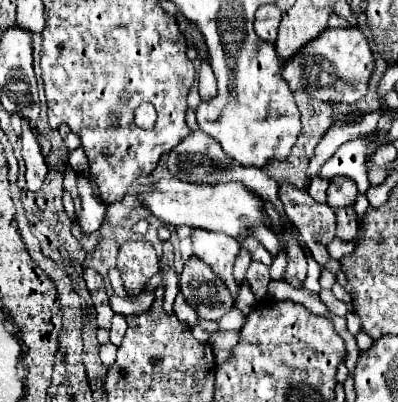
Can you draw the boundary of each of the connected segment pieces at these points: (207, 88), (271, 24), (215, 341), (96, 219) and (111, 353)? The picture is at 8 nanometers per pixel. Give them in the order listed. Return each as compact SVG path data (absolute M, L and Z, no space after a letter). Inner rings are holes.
M202 60L202 68L200 68L200 76L198 76L198 90L200 90L202 100L208 100L216 94L216 78L214 78L214 72L212 72L208 60Z
M264 4L262 8L258 8L258 12L256 12L256 34L262 40L266 40L266 42L276 40L280 14L282 12L280 12L280 8L276 4Z
M218 330L214 334L210 334L208 338L208 344L212 348L234 348L234 344L238 344L238 336L240 336L240 330Z
M78 174L78 194L82 200L82 210L80 210L78 220L80 220L82 232L88 236L102 226L102 222L106 220L108 206L100 202L100 198L94 194L92 182L84 174Z
M106 342L100 346L100 360L104 362L104 366L112 366L116 360L116 346L112 342Z

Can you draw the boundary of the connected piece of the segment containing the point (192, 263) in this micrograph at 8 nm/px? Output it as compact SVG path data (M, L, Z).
M190 256L180 274L180 292L188 306L204 320L218 320L234 306L234 298L230 290L226 290L226 284L222 284L222 280L214 276L214 270L196 256Z

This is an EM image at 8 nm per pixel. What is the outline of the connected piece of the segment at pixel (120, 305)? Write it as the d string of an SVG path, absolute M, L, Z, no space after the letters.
M144 292L142 296L138 296L138 300L130 300L130 296L110 296L110 306L116 314L124 314L124 316L130 316L130 314L140 314L140 312L146 312L154 302L154 292Z

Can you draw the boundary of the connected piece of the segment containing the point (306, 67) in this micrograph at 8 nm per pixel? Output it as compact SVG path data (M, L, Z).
M326 28L326 32L318 36L318 40L310 40L310 44L306 44L306 48L298 52L298 56L286 60L282 76L292 92L306 90L312 98L324 102L354 104L366 94L372 66L372 50L360 28Z

